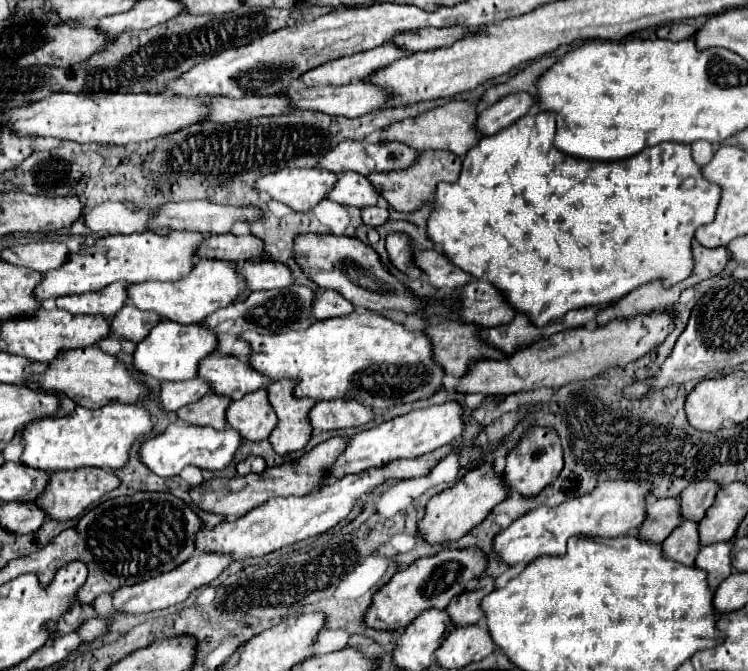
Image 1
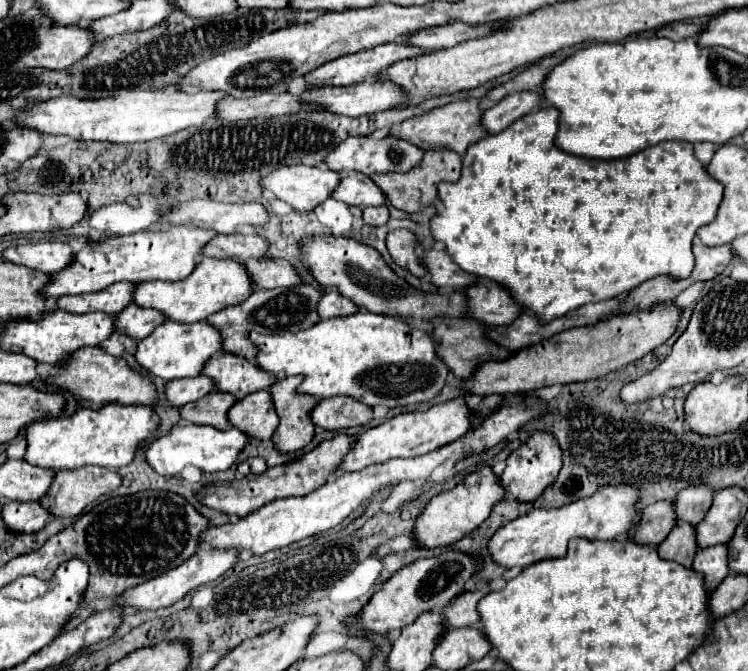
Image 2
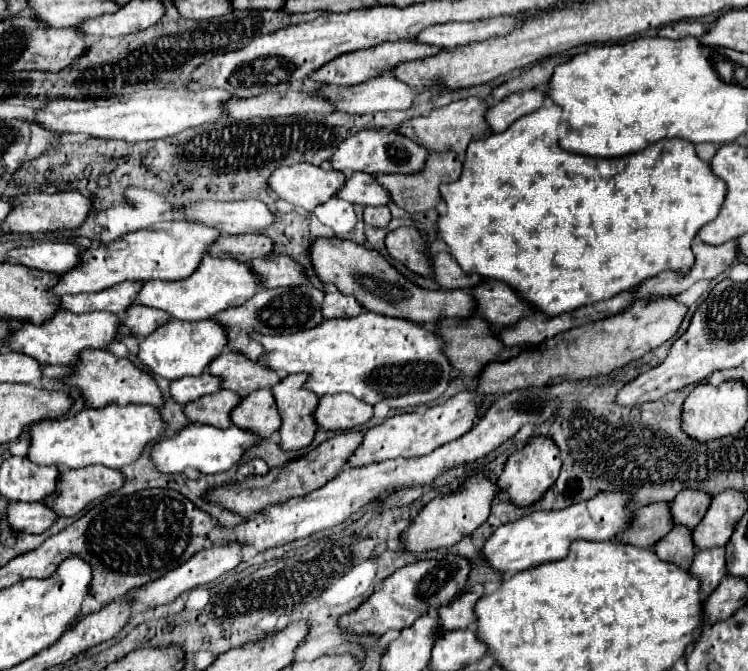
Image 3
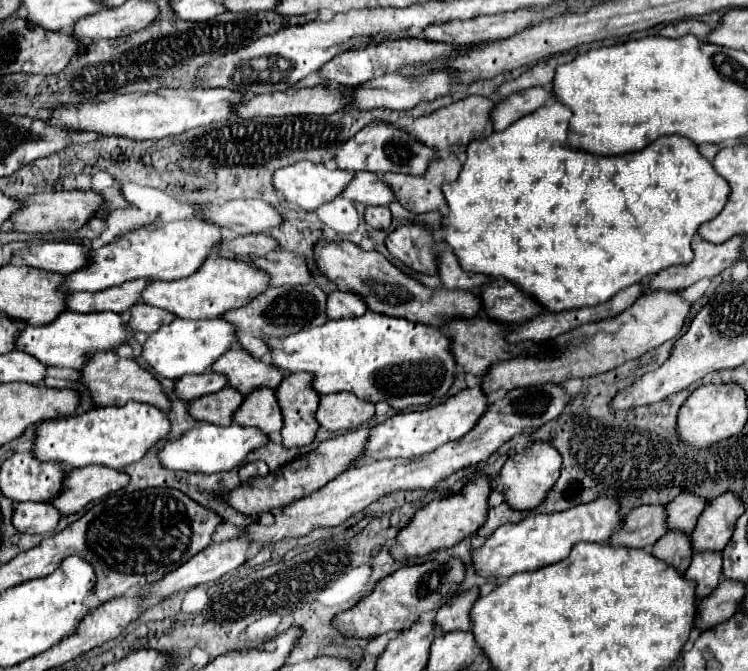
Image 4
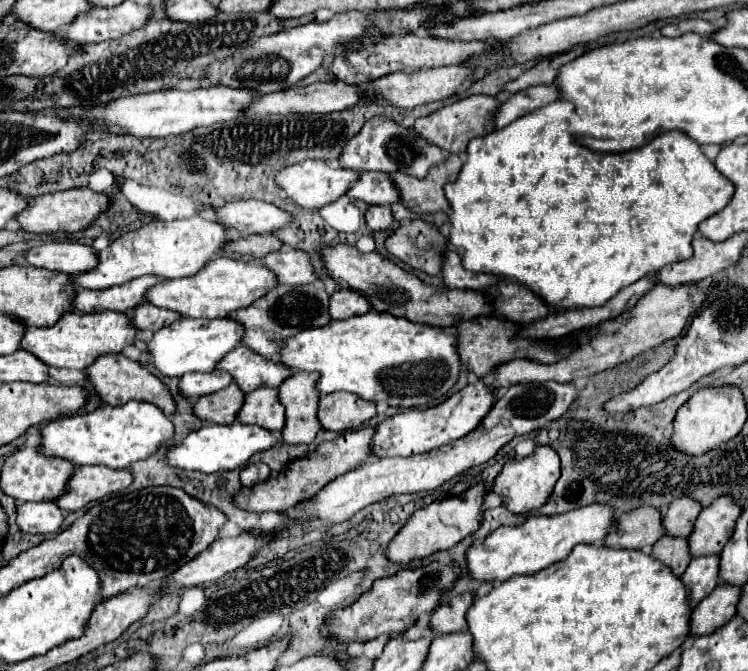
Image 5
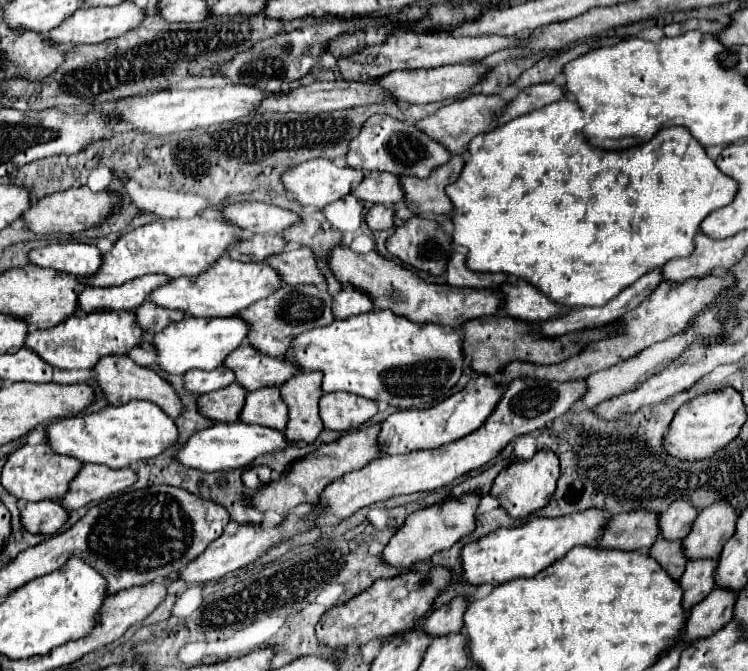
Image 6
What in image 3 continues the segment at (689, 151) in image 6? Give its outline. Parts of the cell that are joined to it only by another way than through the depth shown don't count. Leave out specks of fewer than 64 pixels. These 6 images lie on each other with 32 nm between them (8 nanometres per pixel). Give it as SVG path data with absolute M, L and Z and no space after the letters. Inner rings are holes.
M544 104L536 112L526 114L524 118L516 120L504 132L490 134L488 138L476 140L468 146L462 176L452 184L440 184L440 196L446 202L446 212L440 214L440 218L436 220L438 236L446 242L452 258L460 264L460 268L464 272L472 272L472 274L480 274L484 278L494 278L494 280L506 282L528 306L540 310L542 314L546 314L546 318L560 316L560 314L572 312L580 306L612 298L620 292L636 288L646 278L652 278L666 270L682 272L682 274L690 272L690 268L694 264L694 254L690 250L690 244L692 244L698 228L702 228L704 224L714 220L714 216L718 214L718 210L724 202L724 192L726 192L726 184L720 178L712 176L710 166L696 156L694 144L688 140L680 140L680 138L664 138L664 140L658 140L656 144L650 144L648 148L628 154L624 158L592 158L592 156L580 156L574 152L564 152L558 144L558 140L564 136L564 130L566 130L566 120L564 120L564 112L560 110L560 106Z

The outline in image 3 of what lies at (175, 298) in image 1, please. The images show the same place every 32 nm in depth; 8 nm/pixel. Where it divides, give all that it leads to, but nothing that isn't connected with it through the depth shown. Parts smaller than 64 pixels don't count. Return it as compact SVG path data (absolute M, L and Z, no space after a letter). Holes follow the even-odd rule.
M204 256L196 272L184 280L178 282L148 282L142 284L136 302L142 306L150 308L160 308L168 312L176 320L206 320L212 318L214 314L222 312L224 308L232 308L238 304L244 304L248 298L252 298L260 290L260 278L242 262L236 262L232 258L214 258L214 256Z

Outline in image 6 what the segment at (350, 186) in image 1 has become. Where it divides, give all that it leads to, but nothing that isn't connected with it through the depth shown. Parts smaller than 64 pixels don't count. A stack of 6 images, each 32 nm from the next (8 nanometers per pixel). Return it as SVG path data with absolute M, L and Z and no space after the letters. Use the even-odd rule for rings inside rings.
M364 172L364 180L358 186L354 186L350 194L370 204L394 206L402 202L400 182L390 172L368 172L368 174Z

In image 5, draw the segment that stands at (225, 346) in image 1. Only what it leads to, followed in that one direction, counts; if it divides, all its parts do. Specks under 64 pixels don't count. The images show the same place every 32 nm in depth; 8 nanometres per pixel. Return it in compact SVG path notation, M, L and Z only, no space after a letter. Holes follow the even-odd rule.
M312 282L306 286L292 286L292 288L278 286L278 288L272 288L268 294L264 294L254 304L250 304L248 308L230 312L228 318L242 324L242 328L244 328L242 342L252 352L260 354L266 360L272 360L272 352L276 350L276 340L286 340L288 336L294 336L296 332L302 332L306 328L324 326L330 322L328 294L320 282Z

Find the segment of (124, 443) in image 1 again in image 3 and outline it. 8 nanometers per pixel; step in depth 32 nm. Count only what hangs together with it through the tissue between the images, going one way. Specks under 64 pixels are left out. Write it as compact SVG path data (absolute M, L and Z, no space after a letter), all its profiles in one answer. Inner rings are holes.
M110 404L98 410L84 408L76 416L58 418L58 420L42 420L30 428L30 448L28 458L40 466L56 466L56 468L84 468L90 464L102 464L112 470L120 470L126 464L136 460L146 444L156 442L156 438L164 432L164 422L156 408L152 406L118 406Z

